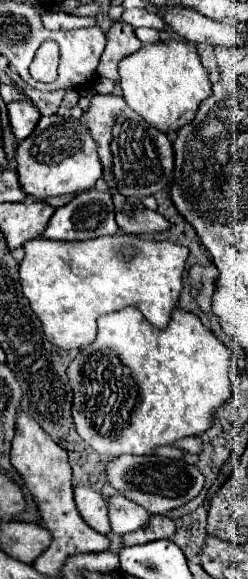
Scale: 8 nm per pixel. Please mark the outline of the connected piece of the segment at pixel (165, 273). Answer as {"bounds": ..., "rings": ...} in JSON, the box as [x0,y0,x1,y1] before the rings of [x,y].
{"bounds":[20,233,188,349],"rings":[[[126,233],[76,243],[38,237],[28,241],[24,251],[26,255],[20,263],[22,291],[28,297],[32,311],[42,321],[48,341],[62,349],[90,345],[96,339],[96,319],[104,313],[114,313],[128,305],[136,307],[154,327],[166,329],[182,293],[182,273],[188,259],[188,249],[182,245],[170,241],[144,241]]]}

